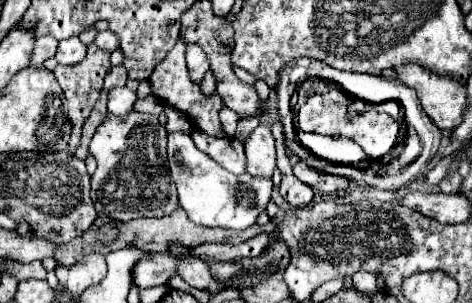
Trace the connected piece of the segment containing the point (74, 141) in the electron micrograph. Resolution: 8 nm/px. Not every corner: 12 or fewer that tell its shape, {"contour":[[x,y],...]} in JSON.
{"contour":[[97,44],[75,66],[53,70],[73,126],[69,154],[79,146],[111,52]]}

